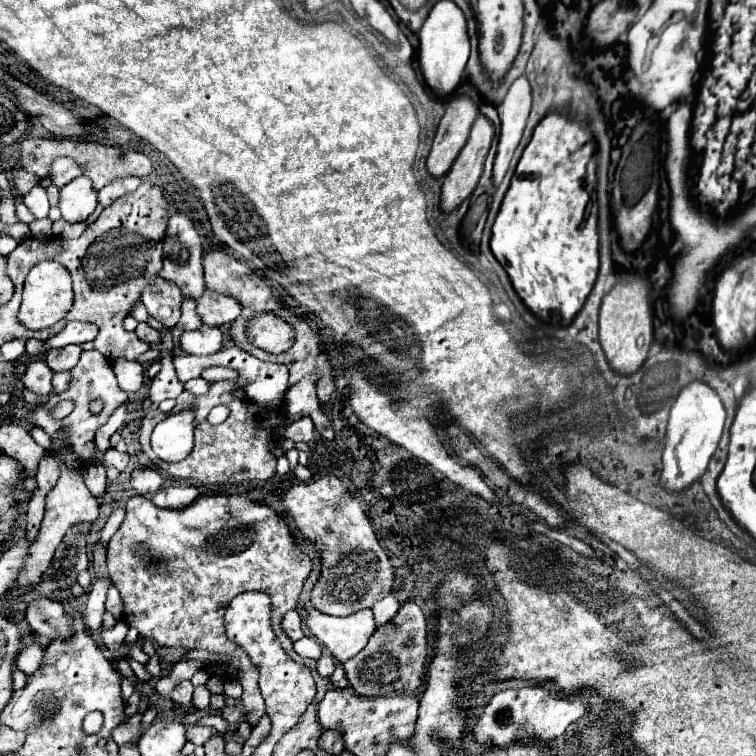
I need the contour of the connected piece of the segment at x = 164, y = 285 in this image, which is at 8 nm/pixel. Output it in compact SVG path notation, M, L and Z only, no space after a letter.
M154 278L154 282L150 282L142 292L142 302L148 314L168 328L174 328L174 324L180 320L182 292L170 280Z

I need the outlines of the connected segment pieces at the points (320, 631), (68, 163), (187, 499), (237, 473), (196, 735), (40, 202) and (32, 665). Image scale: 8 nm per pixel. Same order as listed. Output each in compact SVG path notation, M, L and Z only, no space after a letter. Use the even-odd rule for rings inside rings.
M370 608L358 610L344 618L336 618L312 610L308 614L306 624L310 634L322 646L326 646L338 662L346 662L354 654L358 654L368 644L370 636L376 630L376 622L372 618Z
M58 158L52 168L50 168L50 176L52 176L52 182L62 188L66 186L70 180L82 176L86 172L84 166L80 166L78 162L74 162L72 158Z
M172 486L154 494L150 500L160 508L182 508L194 502L200 496L200 490L194 486Z
M214 382L212 388L202 396L194 396L184 390L176 398L176 406L168 414L178 414L182 410L194 412L194 450L186 460L178 464L168 464L156 458L156 466L164 468L174 478L190 478L198 484L242 484L272 478L276 474L276 458L270 454L268 442L276 438L278 428L290 424L292 420L298 420L300 416L288 418L284 416L284 410L278 410L278 414L274 414L274 410L266 410L256 402L236 400L230 396L230 390L234 388L234 382ZM218 404L228 406L230 416L224 420L224 424L212 426L208 424L208 412Z
M188 726L186 728L186 738L190 742L194 742L196 746L204 746L204 742L208 742L214 736L214 728L206 728L206 726Z
M36 184L36 186L24 196L24 204L30 208L30 212L32 212L36 218L46 218L46 216L48 216L48 210L50 210L50 204L48 204L44 186Z
M30 644L30 646L22 648L22 654L18 654L18 666L16 668L30 676L38 670L38 666L42 664L42 658L44 658L44 646Z

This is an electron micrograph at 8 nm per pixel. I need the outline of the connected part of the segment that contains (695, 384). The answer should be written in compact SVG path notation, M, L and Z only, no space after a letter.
M692 380L678 392L670 408L666 446L662 454L662 462L664 462L662 484L670 492L680 492L688 488L694 480L698 480L704 474L722 436L724 420L726 420L726 410L722 406L722 400L706 382Z

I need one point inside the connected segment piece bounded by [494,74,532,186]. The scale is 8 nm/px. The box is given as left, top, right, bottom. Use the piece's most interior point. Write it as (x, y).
(515, 108)

